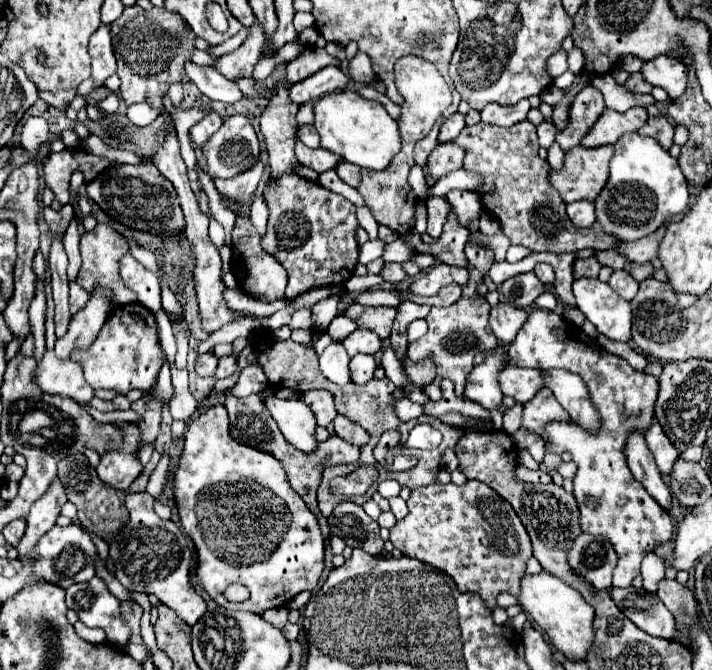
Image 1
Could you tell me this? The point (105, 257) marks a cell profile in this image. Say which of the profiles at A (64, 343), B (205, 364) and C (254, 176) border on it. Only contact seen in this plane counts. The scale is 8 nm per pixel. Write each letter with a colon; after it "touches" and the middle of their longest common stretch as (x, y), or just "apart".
A: touches (107, 290)
B: apart
C: apart

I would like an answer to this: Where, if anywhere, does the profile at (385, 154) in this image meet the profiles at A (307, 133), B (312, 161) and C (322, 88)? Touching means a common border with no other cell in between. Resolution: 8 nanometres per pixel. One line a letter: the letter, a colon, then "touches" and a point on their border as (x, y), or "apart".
A: touches (318, 134)
B: touches (331, 151)
C: touches (327, 93)

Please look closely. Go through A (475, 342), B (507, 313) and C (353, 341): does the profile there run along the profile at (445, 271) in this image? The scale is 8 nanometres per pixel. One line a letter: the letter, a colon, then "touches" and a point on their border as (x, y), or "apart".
A: touches (467, 277)
B: apart
C: apart

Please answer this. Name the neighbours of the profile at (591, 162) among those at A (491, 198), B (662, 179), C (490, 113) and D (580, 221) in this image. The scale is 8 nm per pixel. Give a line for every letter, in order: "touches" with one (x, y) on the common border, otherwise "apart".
A: touches (553, 187)
B: touches (608, 173)
C: apart
D: touches (580, 199)

